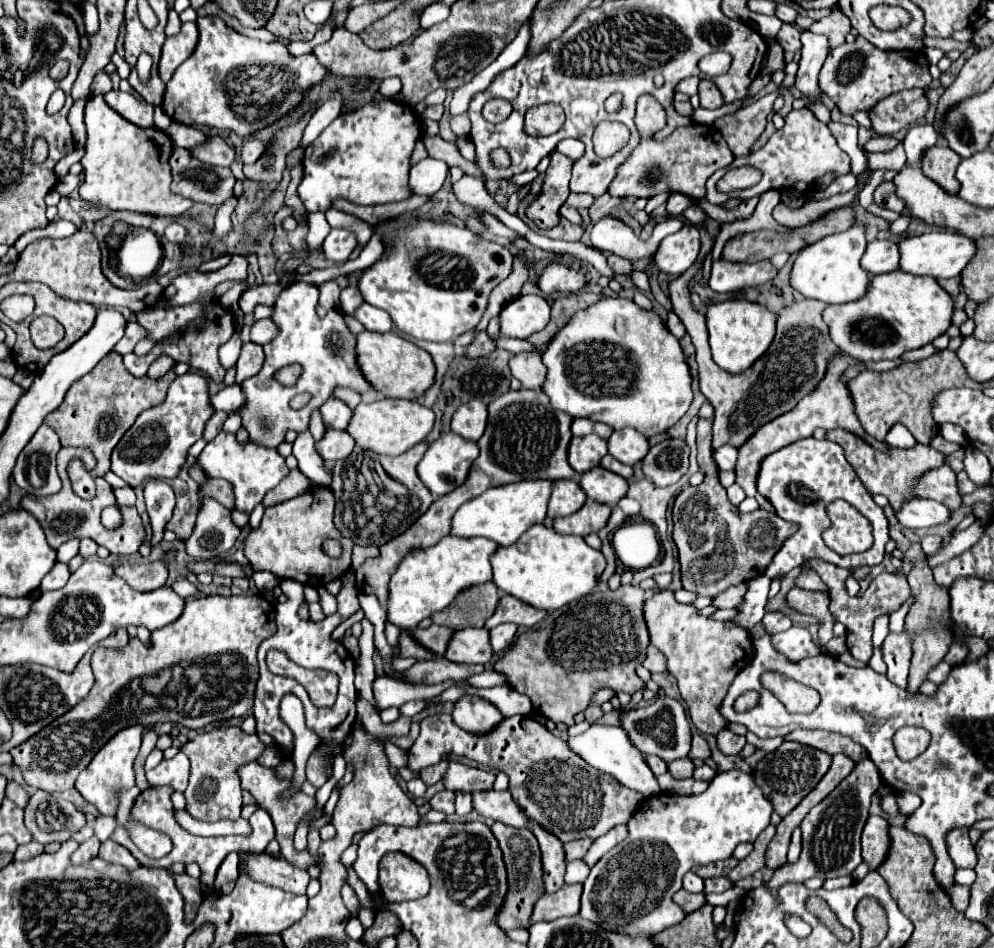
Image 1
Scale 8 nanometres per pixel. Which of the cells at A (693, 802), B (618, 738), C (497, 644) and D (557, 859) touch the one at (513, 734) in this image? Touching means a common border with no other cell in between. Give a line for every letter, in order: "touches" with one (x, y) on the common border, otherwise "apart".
A: touches (636, 812)
B: touches (603, 771)
C: apart
D: touches (547, 830)

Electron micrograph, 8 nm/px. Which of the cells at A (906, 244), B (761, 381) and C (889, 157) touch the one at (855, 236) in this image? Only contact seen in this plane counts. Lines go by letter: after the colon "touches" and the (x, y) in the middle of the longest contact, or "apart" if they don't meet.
A: apart
B: touches (817, 299)
C: apart

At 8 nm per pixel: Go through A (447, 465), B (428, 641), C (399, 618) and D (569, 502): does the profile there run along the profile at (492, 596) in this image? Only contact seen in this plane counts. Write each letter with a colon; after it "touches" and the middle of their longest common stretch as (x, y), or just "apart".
A: apart
B: touches (443, 625)
C: touches (458, 593)
D: apart

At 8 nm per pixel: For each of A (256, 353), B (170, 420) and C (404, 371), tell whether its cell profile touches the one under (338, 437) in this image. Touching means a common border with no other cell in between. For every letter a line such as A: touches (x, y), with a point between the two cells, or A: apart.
A: apart
B: apart
C: apart

